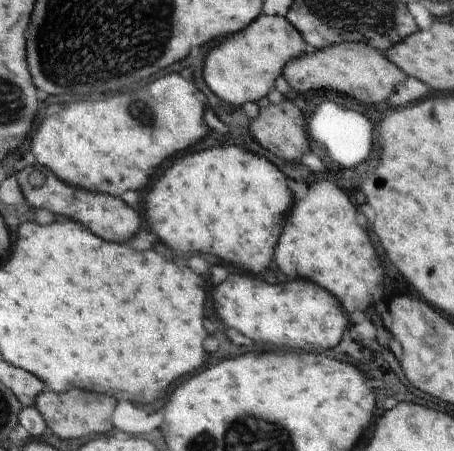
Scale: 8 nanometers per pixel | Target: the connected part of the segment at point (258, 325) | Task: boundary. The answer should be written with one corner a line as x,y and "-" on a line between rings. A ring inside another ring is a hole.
230,274
214,292
216,312
222,322
236,328
252,340
270,342
274,346
288,346
296,350
312,352
316,348
334,348
346,326
348,316
342,312
340,302
320,286
304,278
294,278
284,284
268,284
248,274
-
294,340
294,344
292,344

